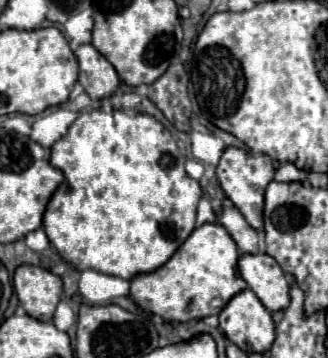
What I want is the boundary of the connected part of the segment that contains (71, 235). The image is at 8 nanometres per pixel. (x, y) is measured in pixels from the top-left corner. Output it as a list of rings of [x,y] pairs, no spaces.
[[[84,110],[78,114],[78,118],[72,122],[72,126],[68,128],[66,136],[62,136],[54,146],[52,146],[52,156],[50,156],[50,164],[58,170],[62,170],[64,174],[64,182],[60,184],[60,188],[52,194],[46,212],[44,212],[44,232],[50,238],[50,244],[60,252],[60,256],[74,264],[78,270],[98,270],[110,276],[118,276],[124,280],[132,280],[138,274],[144,272],[154,272],[156,268],[160,268],[174,252],[176,248],[190,236],[190,232],[194,230],[194,220],[196,220],[196,208],[198,208],[198,200],[202,196],[200,184],[196,180],[192,180],[186,170],[184,170],[184,156],[180,152],[180,148],[176,146],[176,140],[172,138],[172,134],[150,114],[128,114],[124,110],[114,110],[114,112],[104,112],[104,110]]]

